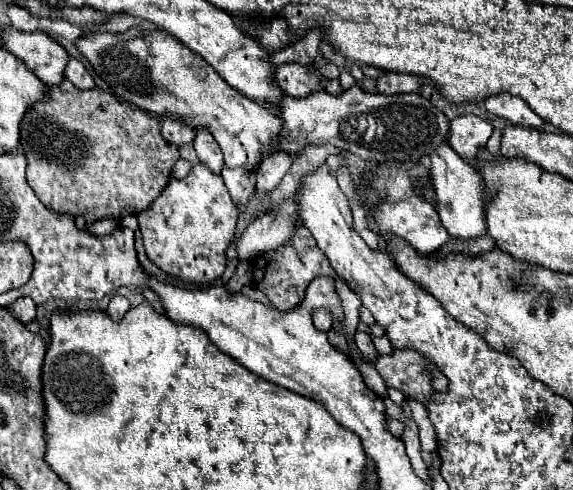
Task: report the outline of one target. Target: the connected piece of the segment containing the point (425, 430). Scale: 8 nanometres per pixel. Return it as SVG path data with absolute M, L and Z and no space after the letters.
M410 402L410 408L412 408L412 416L414 416L414 422L418 424L418 432L420 432L420 442L422 442L422 450L424 452L434 452L436 446L438 446L438 438L436 438L436 430L428 418L428 412L424 410L418 410L414 412L414 404Z

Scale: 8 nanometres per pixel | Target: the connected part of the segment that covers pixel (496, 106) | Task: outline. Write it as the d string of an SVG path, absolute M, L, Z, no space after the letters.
M500 92L498 96L488 96L484 100L484 106L490 114L508 120L514 126L524 126L524 128L540 128L544 122L538 114L532 112L532 108L518 100L518 96L510 96L506 92Z

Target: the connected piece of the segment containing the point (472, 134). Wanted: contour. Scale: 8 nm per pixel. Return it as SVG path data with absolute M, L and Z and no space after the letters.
M460 116L450 122L448 144L466 160L474 160L480 148L486 146L492 134L492 124L478 116Z

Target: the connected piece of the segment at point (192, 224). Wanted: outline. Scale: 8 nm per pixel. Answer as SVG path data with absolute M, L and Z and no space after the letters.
M196 164L182 180L172 178L162 196L138 214L146 256L184 282L212 282L224 272L224 250L234 240L236 220L238 208L230 200L222 176L210 172L204 164Z

